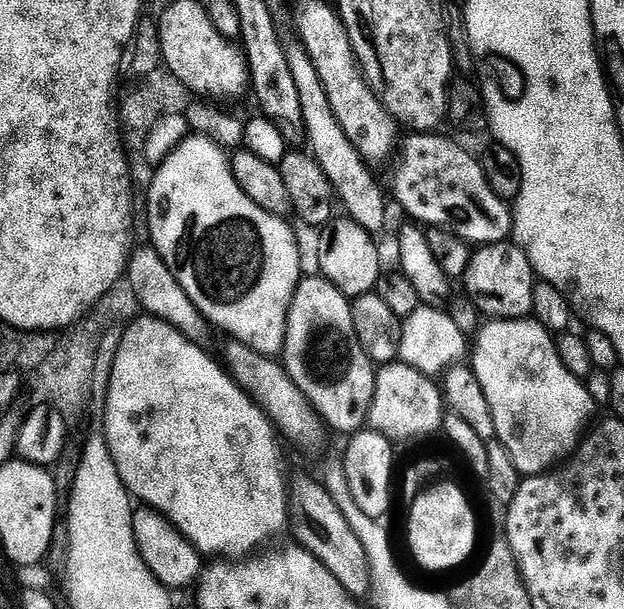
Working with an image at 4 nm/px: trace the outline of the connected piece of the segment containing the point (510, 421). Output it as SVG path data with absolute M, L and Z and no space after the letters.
M535 318L488 320L485 325L470 367L490 402L496 439L506 446L521 477L539 476L576 451L589 427L592 396L585 381L562 366L553 333Z

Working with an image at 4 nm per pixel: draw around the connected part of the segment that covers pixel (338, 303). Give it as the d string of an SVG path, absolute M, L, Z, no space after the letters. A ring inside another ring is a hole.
M315 275L309 280L308 277L301 279L296 285L296 293L292 295L292 304L288 308L288 329L284 335L282 363L290 378L294 378L298 390L306 394L320 419L331 431L333 428L336 432L355 434L368 424L368 411L374 398L377 369L358 342L349 297L338 291L329 280L325 280L323 275Z

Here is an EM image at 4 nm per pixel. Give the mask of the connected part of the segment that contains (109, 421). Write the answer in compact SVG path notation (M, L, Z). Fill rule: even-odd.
M147 314L132 320L124 329L113 364L102 411L102 431L122 482L137 501L161 512L201 553L221 552L224 558L240 558L251 553L251 548L271 532L283 524L285 527L286 480L284 484L280 477L276 436L268 417L204 352L201 345L190 342L166 322Z

